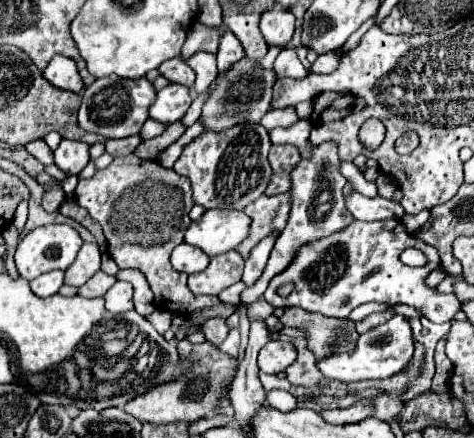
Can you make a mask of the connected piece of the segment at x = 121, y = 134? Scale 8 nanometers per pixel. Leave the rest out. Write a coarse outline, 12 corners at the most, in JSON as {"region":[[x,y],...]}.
{"region":[[147,78],[83,90],[77,122],[105,138],[139,134],[155,102]]}

